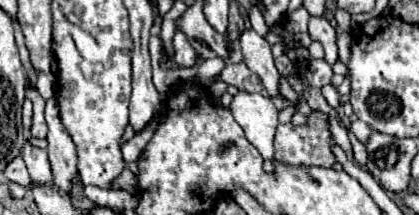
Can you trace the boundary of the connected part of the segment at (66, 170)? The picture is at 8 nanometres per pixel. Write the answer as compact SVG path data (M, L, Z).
M55 96L47 100L45 120L49 126L47 150L49 150L49 162L51 162L55 186L69 192L71 178L77 172L77 150L69 132L63 128L63 122L59 120L59 102L55 100Z

